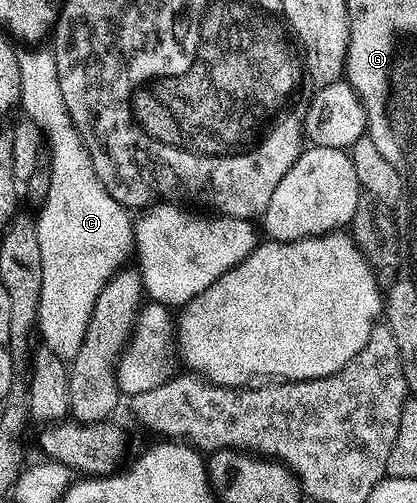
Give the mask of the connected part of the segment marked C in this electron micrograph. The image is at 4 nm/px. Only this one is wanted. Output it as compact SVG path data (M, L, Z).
M19 52L20 109L29 120L40 127L48 146L48 162L51 169L46 201L37 214L40 239L40 311L38 328L41 344L63 359L69 359L80 351L80 343L86 334L96 299L111 277L131 260L134 247L134 227L131 214L116 203L112 195L100 183L84 147L84 139L76 131L64 107L64 94L60 92L60 75L56 71L53 52Z

